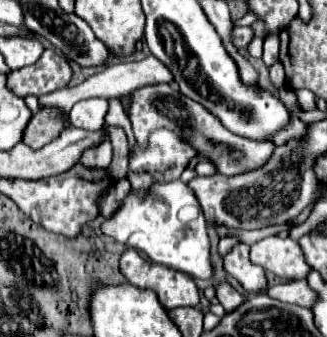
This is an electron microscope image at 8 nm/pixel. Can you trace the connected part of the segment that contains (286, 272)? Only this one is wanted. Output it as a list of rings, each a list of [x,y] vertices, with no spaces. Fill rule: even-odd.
[[[265,237],[251,245],[251,261],[287,281],[305,279],[311,273],[299,243],[289,237]]]

